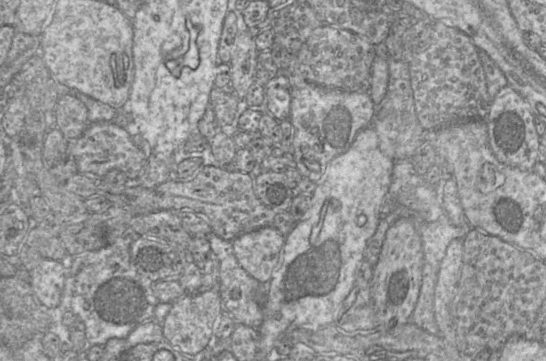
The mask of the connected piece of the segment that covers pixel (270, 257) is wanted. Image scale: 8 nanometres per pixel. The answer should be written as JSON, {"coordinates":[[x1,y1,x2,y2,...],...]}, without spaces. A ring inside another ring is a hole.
{"coordinates":[[272,227,241,234,232,241,239,265,262,285,271,279,283,250,285,236]]}

